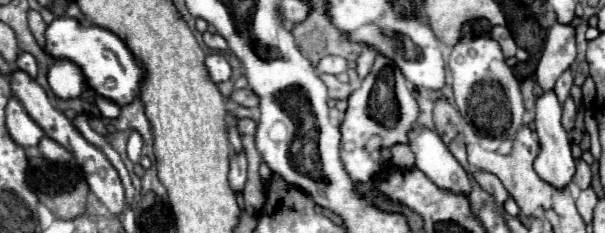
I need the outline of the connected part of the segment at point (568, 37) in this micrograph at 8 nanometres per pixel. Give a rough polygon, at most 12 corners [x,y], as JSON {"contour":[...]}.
{"contour":[[556,22],[548,30],[536,82],[552,90],[576,58],[574,28]]}

